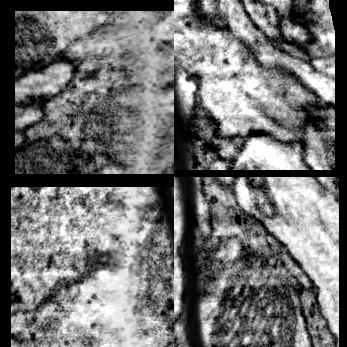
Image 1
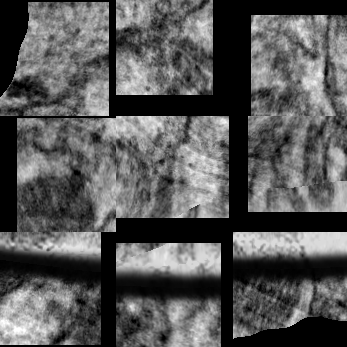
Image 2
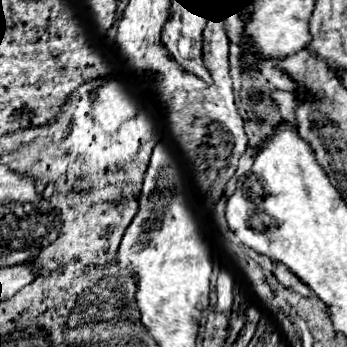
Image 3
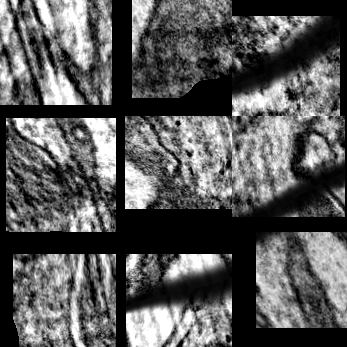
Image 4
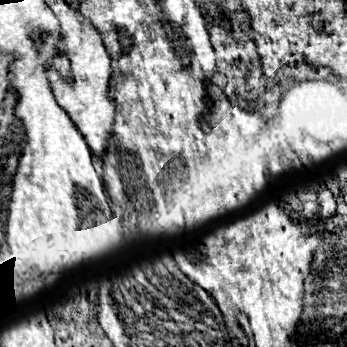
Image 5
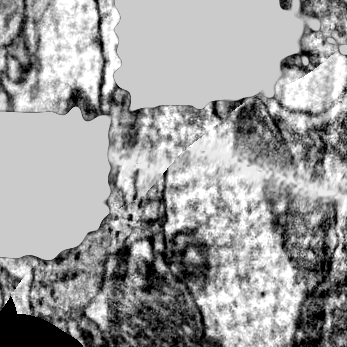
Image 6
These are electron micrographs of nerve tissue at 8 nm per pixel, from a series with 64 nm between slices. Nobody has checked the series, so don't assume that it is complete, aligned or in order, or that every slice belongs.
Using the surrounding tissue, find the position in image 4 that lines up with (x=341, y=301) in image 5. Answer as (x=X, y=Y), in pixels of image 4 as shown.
(x=196, y=47)

